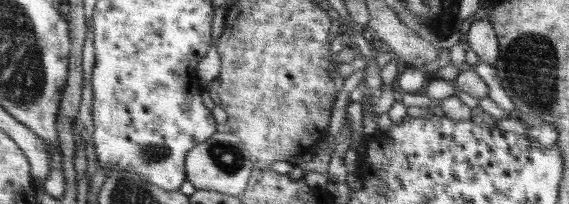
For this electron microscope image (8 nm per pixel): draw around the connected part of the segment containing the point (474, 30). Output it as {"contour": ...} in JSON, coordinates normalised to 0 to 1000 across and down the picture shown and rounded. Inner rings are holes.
{"contour":[[[837,93],[828,113],[819,196],[824,235],[835,250],[847,299],[868,324],[879,255],[879,206],[868,162],[866,118],[858,93]]]}

